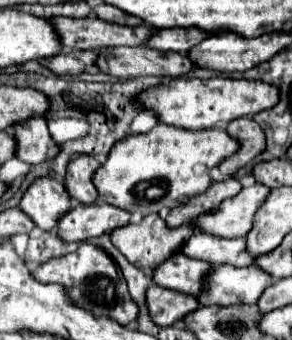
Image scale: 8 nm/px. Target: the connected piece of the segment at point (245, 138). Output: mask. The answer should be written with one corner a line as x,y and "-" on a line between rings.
250,117
234,119
234,123
230,123
228,129
230,135
238,139
240,147
236,155
230,155
230,159
222,159
222,165
218,165
218,169
226,175
234,175
242,165
246,165
254,155
258,155
266,147
266,143
264,143
264,131

